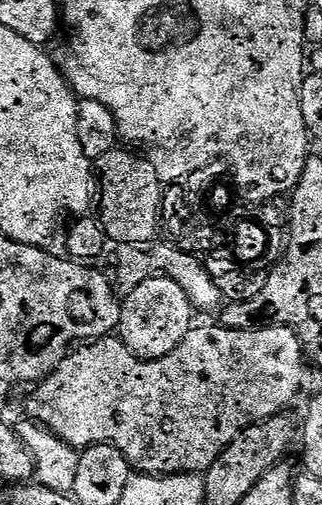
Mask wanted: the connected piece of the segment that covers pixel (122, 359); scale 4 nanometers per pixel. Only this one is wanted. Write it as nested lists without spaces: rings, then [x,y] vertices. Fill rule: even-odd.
[[[193,327],[186,334],[185,340],[172,353],[157,360],[140,360],[119,338],[105,338],[85,343],[69,351],[64,361],[45,380],[41,380],[29,391],[32,392],[28,396],[28,412],[32,415],[29,417],[41,428],[46,428],[58,438],[62,438],[62,442],[66,442],[71,448],[83,450],[99,444],[116,447],[128,459],[130,468],[145,476],[177,476],[179,472],[207,473],[210,465],[227,450],[230,442],[234,442],[234,438],[244,429],[249,428],[251,424],[259,424],[261,420],[269,420],[272,416],[281,415],[287,409],[284,407],[299,394],[300,387],[304,384],[304,364],[306,365],[304,348],[300,345],[300,339],[296,337],[296,331],[292,328],[215,327]]]

